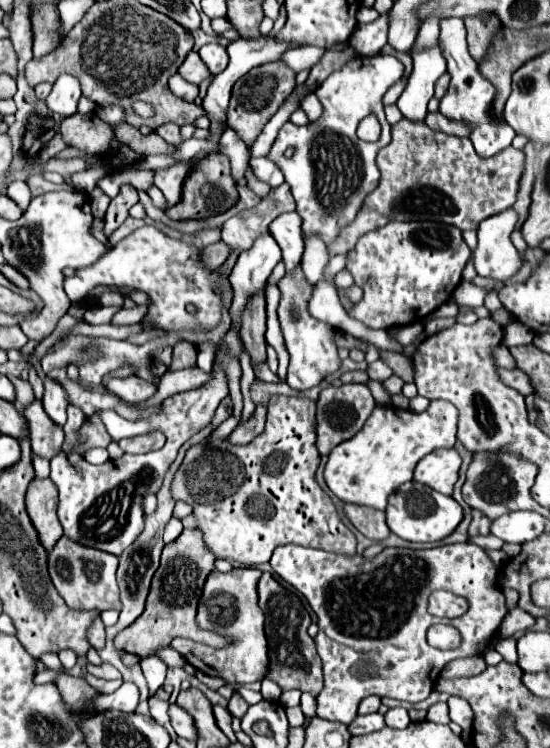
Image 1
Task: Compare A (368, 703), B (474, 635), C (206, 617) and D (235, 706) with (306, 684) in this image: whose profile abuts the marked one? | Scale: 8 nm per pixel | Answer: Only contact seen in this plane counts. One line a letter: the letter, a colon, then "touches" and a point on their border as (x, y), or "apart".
A: apart
B: touches (321, 670)
C: touches (263, 623)
D: apart

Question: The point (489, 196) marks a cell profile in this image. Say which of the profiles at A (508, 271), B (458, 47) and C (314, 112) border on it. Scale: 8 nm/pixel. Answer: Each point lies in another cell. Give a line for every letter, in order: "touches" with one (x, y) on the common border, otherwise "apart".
A: touches (493, 214)
B: touches (481, 155)
C: apart

